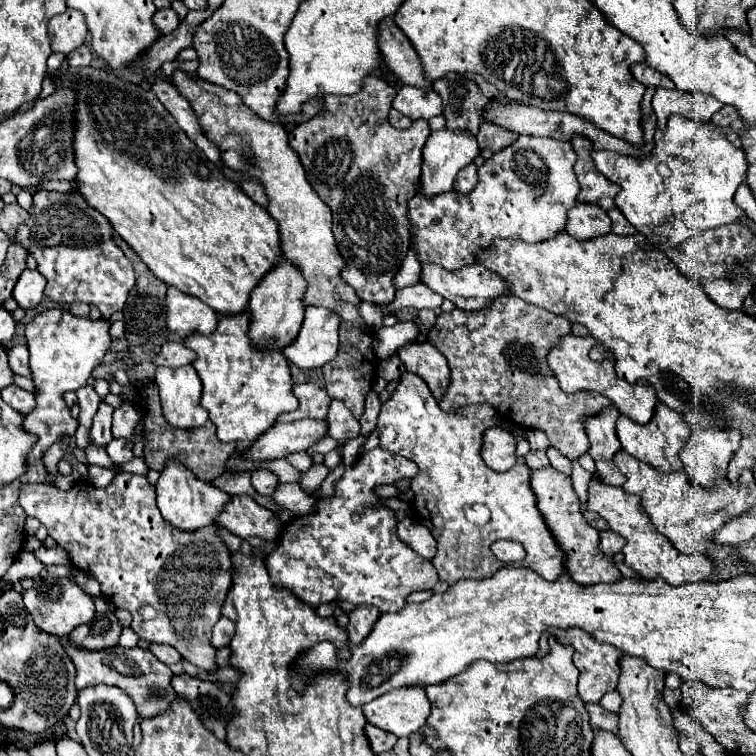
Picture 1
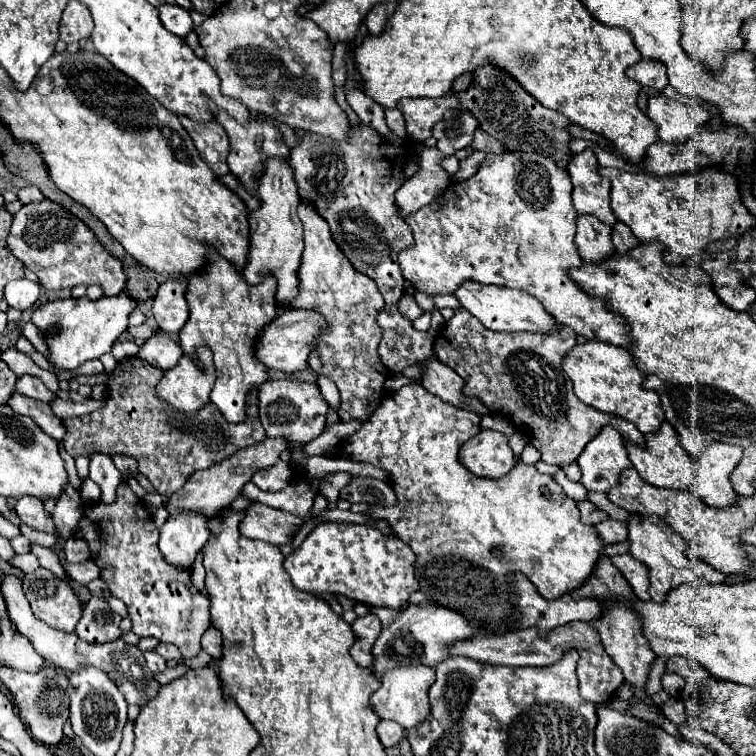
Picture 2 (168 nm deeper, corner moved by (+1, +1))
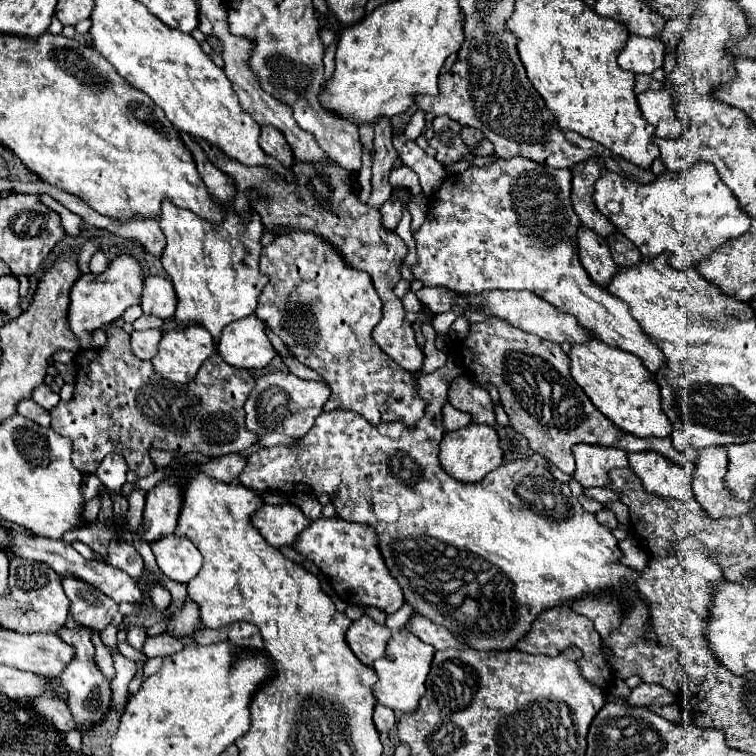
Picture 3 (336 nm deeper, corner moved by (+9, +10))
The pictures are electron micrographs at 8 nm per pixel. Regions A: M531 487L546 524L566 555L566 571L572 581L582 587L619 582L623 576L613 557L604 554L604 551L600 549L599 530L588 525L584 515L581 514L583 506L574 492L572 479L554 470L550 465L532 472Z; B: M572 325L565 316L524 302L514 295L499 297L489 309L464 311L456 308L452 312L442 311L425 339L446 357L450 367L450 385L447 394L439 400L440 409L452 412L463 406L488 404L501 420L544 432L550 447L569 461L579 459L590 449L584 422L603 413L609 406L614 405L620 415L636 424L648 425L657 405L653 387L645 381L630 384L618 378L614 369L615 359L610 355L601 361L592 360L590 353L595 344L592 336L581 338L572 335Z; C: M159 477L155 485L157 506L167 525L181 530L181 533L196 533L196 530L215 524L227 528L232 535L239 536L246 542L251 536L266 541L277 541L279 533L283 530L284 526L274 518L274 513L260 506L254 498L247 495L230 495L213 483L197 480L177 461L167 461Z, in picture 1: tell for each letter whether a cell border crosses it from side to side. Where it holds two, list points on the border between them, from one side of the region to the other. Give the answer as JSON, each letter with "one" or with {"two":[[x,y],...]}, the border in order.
{"A":"one","B":{"two":[[571,335],[565,335],[546,356],[559,386],[568,393],[593,390],[613,404]]},"C":{"two":[[232,495],[217,516],[215,523]]}}

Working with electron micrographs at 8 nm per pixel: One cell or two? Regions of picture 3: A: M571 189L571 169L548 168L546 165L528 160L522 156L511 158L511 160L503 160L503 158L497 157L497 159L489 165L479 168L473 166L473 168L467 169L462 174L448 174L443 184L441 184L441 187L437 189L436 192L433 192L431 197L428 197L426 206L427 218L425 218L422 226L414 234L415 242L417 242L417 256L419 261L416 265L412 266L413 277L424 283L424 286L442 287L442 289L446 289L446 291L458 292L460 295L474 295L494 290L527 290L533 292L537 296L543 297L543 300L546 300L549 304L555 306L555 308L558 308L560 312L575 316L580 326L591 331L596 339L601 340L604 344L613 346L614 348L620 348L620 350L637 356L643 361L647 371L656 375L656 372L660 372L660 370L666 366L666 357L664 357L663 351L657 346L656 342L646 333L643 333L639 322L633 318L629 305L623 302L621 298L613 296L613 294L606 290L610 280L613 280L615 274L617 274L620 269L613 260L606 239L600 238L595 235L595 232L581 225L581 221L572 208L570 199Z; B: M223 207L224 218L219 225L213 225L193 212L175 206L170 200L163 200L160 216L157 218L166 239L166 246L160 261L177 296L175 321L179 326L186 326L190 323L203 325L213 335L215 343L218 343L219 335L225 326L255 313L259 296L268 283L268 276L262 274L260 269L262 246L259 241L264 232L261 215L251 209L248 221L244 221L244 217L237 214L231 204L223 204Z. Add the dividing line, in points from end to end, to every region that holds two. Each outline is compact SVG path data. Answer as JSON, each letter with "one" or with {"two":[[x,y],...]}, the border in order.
{"A":{"two":[[581,225],[576,235],[580,264],[596,283],[605,287]]},"B":"one"}

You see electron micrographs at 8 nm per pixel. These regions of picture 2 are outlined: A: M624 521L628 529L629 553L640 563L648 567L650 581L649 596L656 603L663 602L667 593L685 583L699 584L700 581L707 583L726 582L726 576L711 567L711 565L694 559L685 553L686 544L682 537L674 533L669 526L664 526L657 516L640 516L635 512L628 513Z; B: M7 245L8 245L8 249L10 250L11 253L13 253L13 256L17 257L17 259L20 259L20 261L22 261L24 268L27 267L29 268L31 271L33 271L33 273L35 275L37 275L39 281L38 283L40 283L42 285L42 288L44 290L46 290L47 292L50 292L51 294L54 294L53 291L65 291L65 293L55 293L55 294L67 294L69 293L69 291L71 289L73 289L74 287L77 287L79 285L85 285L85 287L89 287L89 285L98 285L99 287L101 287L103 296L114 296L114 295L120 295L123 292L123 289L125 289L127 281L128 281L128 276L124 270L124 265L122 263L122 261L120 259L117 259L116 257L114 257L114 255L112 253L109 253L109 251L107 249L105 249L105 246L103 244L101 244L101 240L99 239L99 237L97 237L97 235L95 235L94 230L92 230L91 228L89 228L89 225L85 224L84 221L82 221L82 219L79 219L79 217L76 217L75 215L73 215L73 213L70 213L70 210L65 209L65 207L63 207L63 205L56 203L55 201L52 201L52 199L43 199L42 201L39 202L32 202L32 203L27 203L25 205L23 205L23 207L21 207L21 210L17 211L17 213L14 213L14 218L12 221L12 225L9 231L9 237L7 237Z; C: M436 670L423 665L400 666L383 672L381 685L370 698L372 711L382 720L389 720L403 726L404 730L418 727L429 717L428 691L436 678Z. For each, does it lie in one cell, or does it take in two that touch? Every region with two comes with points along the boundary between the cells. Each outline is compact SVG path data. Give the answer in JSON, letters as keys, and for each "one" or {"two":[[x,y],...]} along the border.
{"A":"one","B":"one","C":"one"}

